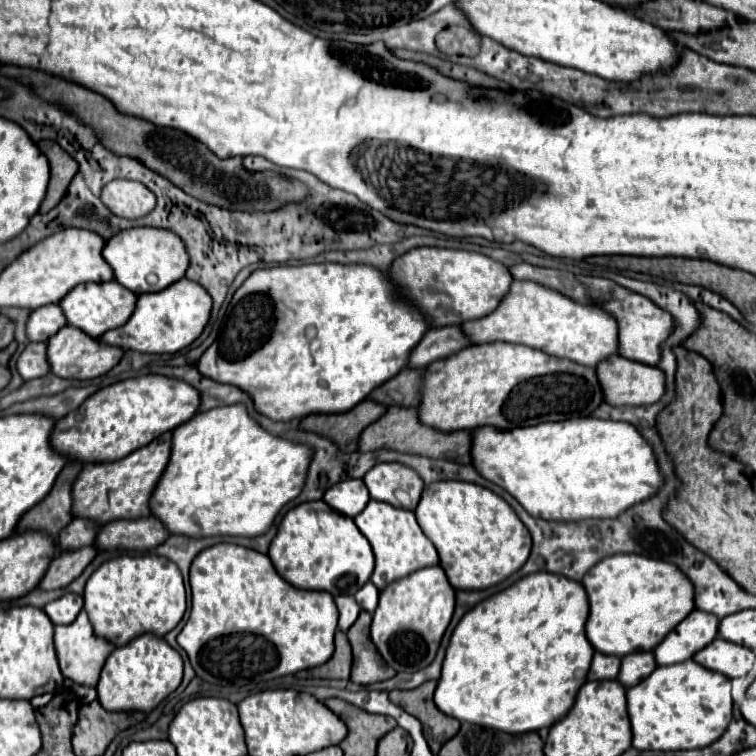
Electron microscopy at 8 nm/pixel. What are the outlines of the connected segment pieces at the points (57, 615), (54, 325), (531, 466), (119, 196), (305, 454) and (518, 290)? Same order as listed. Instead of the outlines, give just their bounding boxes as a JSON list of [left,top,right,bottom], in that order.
[[43,593,83,625],[25,305,67,343],[473,417,663,521],[101,179,157,219],[151,405,309,537],[461,281,619,367]]

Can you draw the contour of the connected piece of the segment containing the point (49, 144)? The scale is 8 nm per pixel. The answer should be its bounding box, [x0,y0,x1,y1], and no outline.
[37,141,79,213]

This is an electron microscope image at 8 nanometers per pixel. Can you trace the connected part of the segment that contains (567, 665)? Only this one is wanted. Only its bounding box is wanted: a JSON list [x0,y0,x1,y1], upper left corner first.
[435,571,595,735]

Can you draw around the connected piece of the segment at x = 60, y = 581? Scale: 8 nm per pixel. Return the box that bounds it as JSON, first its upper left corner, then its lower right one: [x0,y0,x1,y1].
[39,545,97,589]

